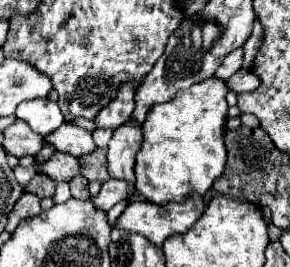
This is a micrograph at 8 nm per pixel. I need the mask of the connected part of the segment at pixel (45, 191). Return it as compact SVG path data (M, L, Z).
M38 173L38 175L24 187L24 191L26 191L26 193L34 193L34 195L38 195L40 199L44 199L44 197L52 197L54 187L56 187L56 183L54 183L52 179L48 179L46 175L40 175L40 173Z

